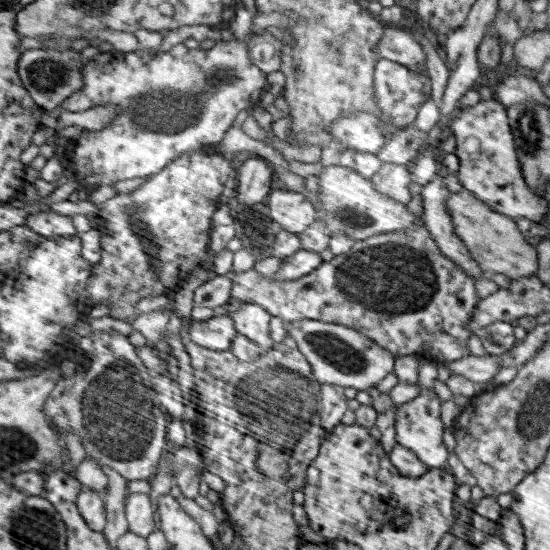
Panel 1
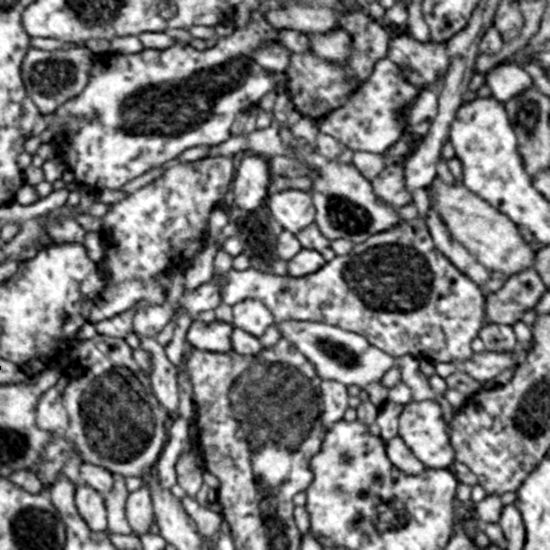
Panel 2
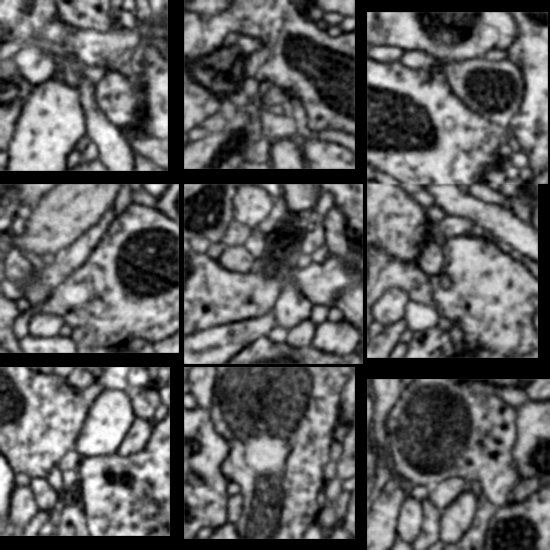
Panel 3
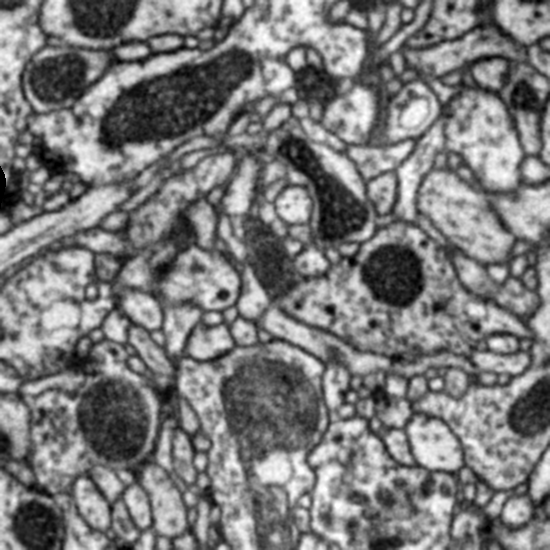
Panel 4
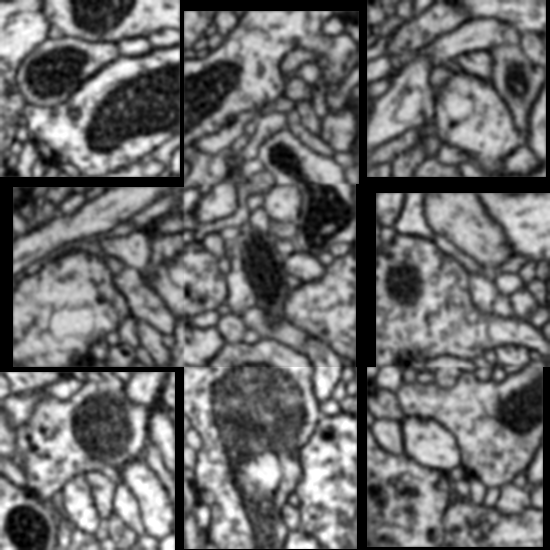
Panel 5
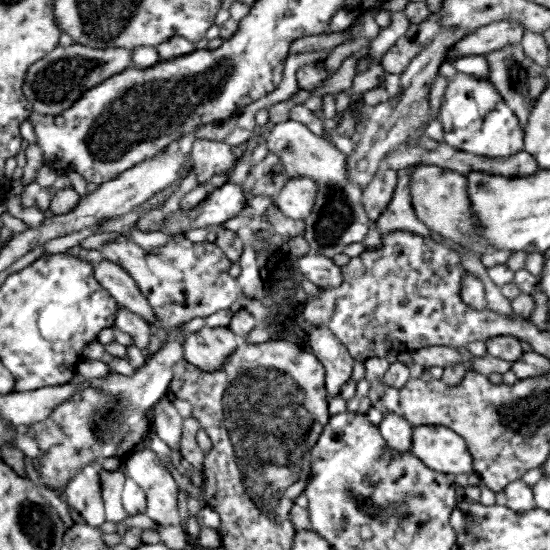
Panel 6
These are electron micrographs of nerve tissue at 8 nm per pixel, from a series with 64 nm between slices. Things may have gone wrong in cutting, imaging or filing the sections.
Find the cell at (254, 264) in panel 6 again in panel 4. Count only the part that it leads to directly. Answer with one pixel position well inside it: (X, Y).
(254, 302)

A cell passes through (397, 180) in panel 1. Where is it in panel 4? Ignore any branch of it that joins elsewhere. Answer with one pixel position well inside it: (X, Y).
(381, 191)

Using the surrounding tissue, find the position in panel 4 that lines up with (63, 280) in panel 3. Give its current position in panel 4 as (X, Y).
(482, 295)

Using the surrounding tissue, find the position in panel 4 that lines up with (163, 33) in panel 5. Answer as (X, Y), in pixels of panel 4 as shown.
(167, 40)

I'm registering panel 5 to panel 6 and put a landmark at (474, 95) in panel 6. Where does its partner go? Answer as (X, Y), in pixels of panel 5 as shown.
(470, 89)

